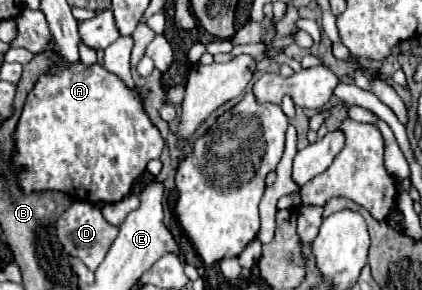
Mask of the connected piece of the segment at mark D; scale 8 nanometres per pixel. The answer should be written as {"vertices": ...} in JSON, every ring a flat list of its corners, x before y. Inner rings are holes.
{"vertices":[[76,201,76,203,72,203,72,207,70,207,68,211,64,211,64,215,56,221,56,235,58,235,60,243,64,245,64,249,66,249,70,255,76,255,78,259,82,259,84,265,86,265,90,271,94,271,94,269,102,263,104,255,108,253,108,247,114,243,114,239,116,239,116,235,118,235,118,227,110,225,110,223,104,219,104,215,102,215,102,211,100,211,98,205,90,205,90,203,86,203,86,201]]}

